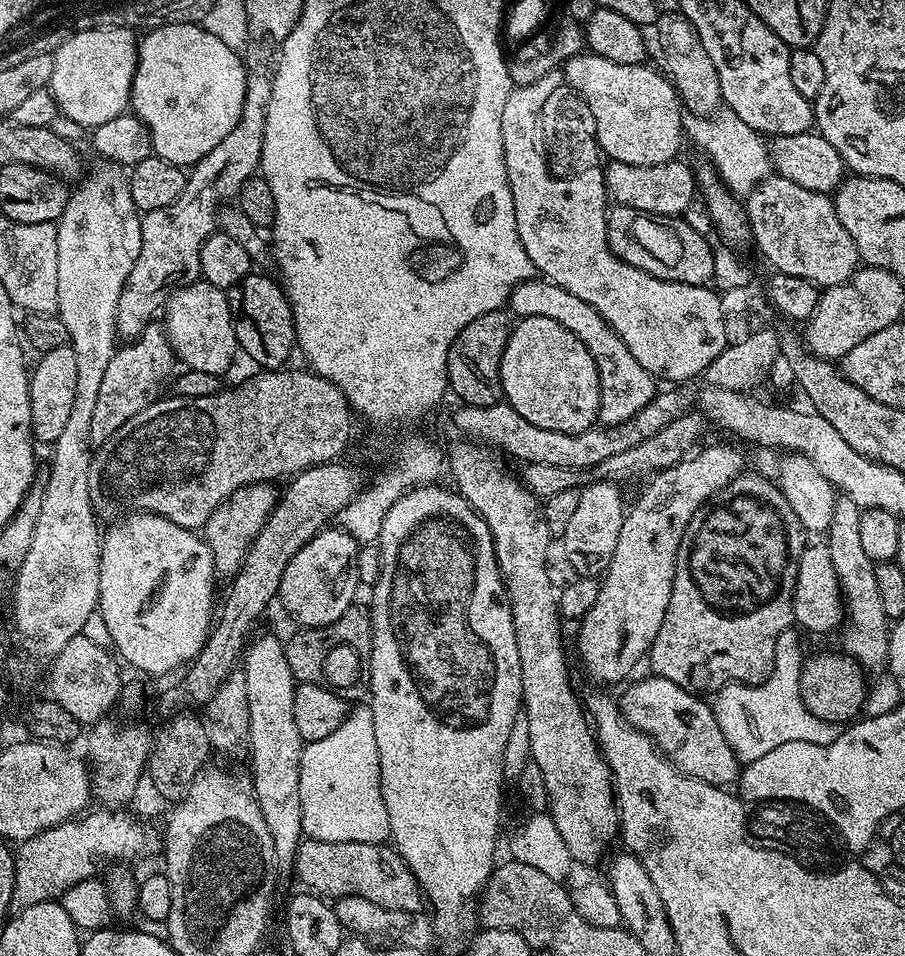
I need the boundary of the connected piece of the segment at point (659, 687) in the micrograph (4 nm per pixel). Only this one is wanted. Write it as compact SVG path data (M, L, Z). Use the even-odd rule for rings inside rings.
M648 674L645 680L631 684L627 685L624 697L618 700L624 719L631 728L649 736L678 771L713 784L715 788L728 788L739 781L742 761L722 738L712 704L704 701L707 699L655 674Z

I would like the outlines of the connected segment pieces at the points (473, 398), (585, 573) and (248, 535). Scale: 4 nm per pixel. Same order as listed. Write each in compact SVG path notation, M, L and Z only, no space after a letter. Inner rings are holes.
M507 311L487 312L474 318L474 322L454 338L448 351L448 387L451 395L456 395L467 407L494 406L504 400L500 363L513 327Z
M599 483L580 488L580 501L562 538L568 564L576 571L577 577L600 578L608 570L608 563L612 561L618 546L618 534L622 530L626 511L625 505L620 505L619 490L615 483Z
M271 483L246 484L236 489L214 514L204 524L202 535L214 554L217 573L221 577L231 578L241 570L244 557L248 553L253 540L262 530L278 501L278 492L275 492Z

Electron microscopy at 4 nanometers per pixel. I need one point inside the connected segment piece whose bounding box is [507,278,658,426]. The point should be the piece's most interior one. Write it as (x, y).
(626, 387)

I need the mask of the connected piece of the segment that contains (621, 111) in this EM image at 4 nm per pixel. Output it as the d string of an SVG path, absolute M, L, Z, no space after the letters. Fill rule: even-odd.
M590 50L572 56L562 65L563 83L578 93L594 114L596 141L609 161L626 162L630 166L658 166L681 155L680 143L686 140L686 112L680 103L680 94L661 71L648 67L647 63L610 62L610 58L595 56Z

